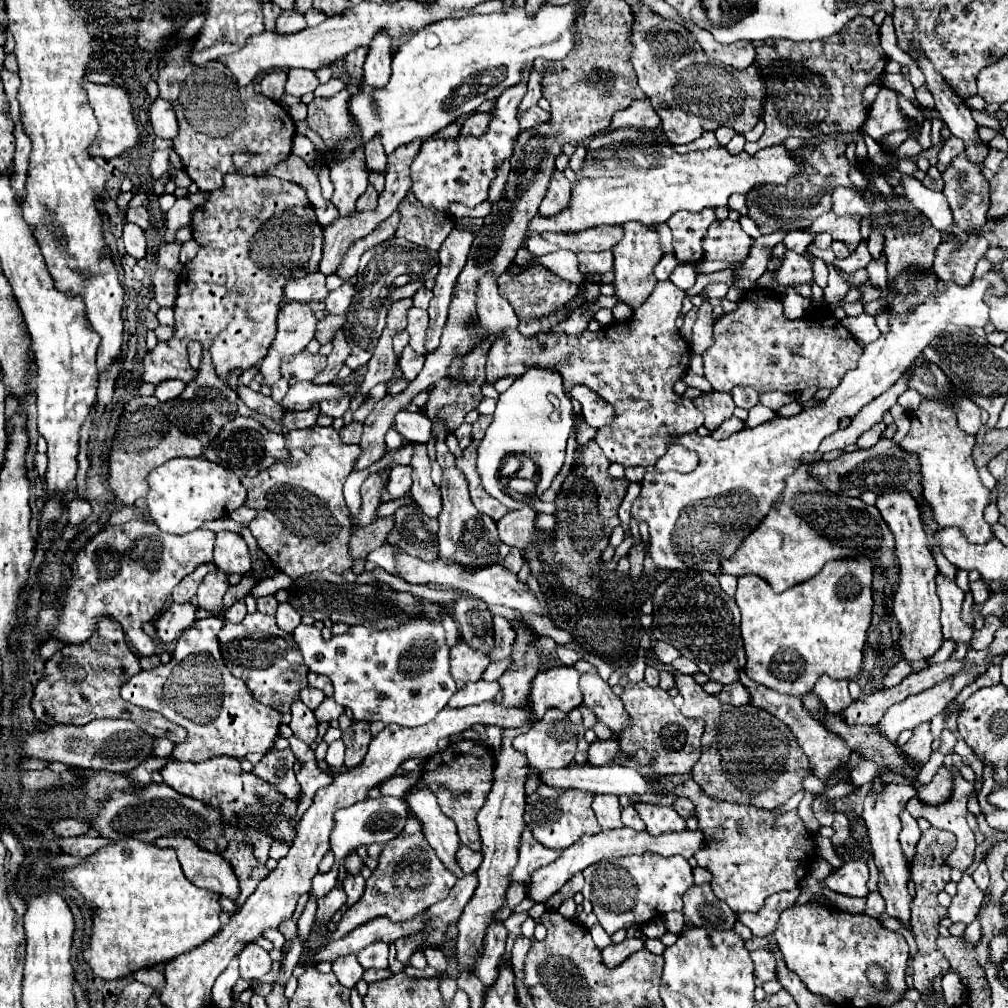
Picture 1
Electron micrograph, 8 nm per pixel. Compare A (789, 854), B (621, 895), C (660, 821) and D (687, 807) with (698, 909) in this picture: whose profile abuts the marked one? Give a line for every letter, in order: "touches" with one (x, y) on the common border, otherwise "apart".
A: touches (720, 899)
B: touches (683, 896)
C: apart
D: apart

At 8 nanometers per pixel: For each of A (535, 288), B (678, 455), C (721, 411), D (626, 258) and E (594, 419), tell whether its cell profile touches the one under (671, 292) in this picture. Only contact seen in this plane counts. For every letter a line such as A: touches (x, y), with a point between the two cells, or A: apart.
A: touches (506, 300)
B: touches (664, 453)
C: touches (700, 411)
D: touches (647, 296)
E: touches (598, 396)

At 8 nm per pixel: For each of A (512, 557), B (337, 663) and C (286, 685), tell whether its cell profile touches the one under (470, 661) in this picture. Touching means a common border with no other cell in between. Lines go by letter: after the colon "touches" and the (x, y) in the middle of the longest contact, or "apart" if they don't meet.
A: apart
B: touches (449, 669)
C: apart

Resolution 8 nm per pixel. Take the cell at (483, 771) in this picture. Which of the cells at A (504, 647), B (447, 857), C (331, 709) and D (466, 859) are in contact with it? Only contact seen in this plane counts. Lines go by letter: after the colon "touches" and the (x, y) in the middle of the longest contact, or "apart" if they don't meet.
A: apart
B: touches (442, 811)
C: apart
D: touches (469, 846)

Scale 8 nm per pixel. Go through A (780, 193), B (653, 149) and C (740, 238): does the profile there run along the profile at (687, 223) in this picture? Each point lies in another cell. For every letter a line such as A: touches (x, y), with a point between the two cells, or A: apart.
A: apart
B: touches (689, 211)
C: touches (704, 237)

